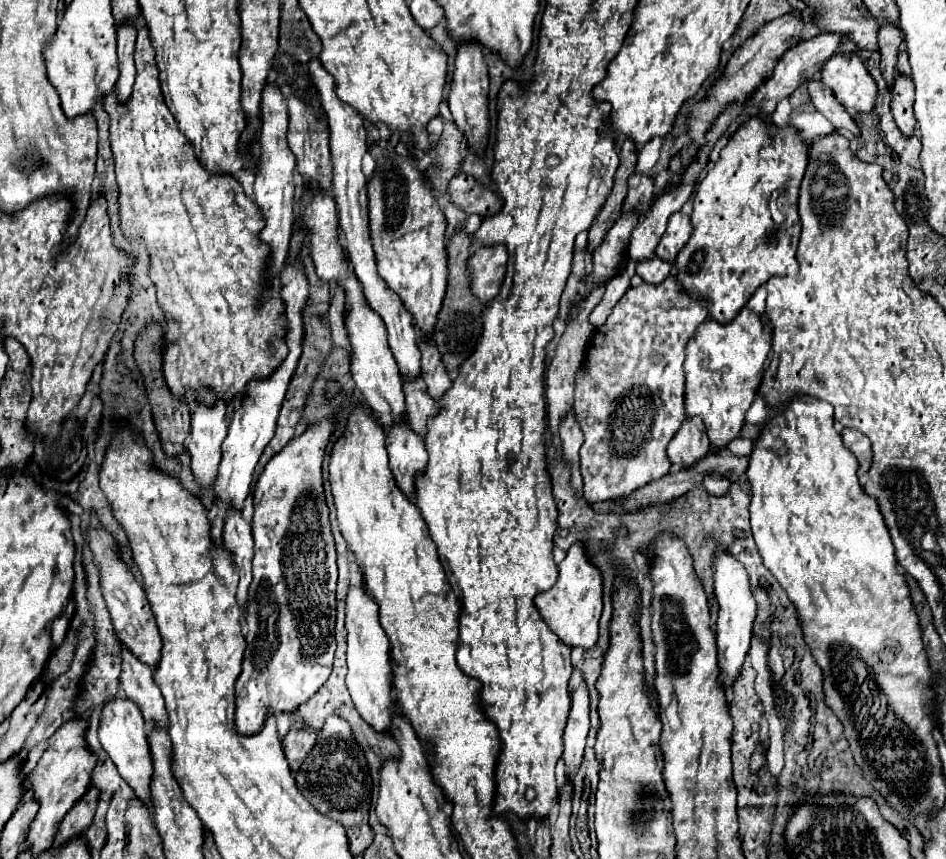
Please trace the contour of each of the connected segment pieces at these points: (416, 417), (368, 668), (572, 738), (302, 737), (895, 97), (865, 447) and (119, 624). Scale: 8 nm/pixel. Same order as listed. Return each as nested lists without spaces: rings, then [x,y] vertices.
[[[422,377],[414,381],[404,381],[404,395],[406,395],[406,415],[410,419],[410,427],[418,431],[418,435],[426,435],[426,423],[434,417],[440,409],[436,401],[428,395],[426,383]]]
[[[350,587],[346,597],[346,631],[348,631],[348,649],[346,649],[346,661],[348,661],[348,675],[346,685],[352,695],[352,701],[370,727],[374,731],[392,731],[392,713],[396,707],[396,701],[392,697],[392,667],[390,667],[390,643],[386,639],[386,633],[380,627],[378,621],[378,607],[376,603],[366,595],[364,587]]]
[[[582,681],[578,691],[574,693],[572,709],[568,715],[568,725],[564,729],[564,765],[566,765],[566,777],[572,777],[582,761],[584,745],[586,745],[586,735],[590,729],[590,719],[588,719],[588,689]]]
[[[292,727],[288,731],[288,735],[282,741],[282,747],[284,747],[284,755],[290,763],[290,769],[294,773],[298,771],[304,757],[308,755],[308,751],[314,747],[314,743],[316,743],[316,733],[308,733],[308,731],[302,731],[296,727]]]
[[[896,75],[894,87],[892,87],[892,115],[902,131],[902,135],[910,137],[916,129],[916,119],[912,113],[912,103],[914,103],[914,83],[912,79],[904,75]]]
[[[842,429],[840,435],[842,435],[842,441],[844,441],[846,449],[850,449],[860,463],[858,475],[864,475],[872,465],[872,449],[870,449],[868,437],[864,433],[856,431],[856,429]]]
[[[92,515],[92,525],[94,525],[94,529],[88,533],[90,535],[90,547],[92,547],[96,563],[100,567],[102,593],[104,593],[104,601],[108,605],[108,611],[112,615],[112,623],[114,623],[116,635],[122,641],[122,645],[126,645],[134,653],[134,657],[138,661],[142,661],[150,669],[154,669],[158,665],[158,655],[160,655],[160,649],[162,649],[162,639],[158,635],[156,619],[154,619],[154,615],[150,611],[150,603],[146,599],[142,583],[132,573],[132,569],[126,567],[126,563],[120,559],[118,547],[114,543],[112,535],[106,533],[104,529],[100,529],[100,523],[98,523],[96,515]]]

